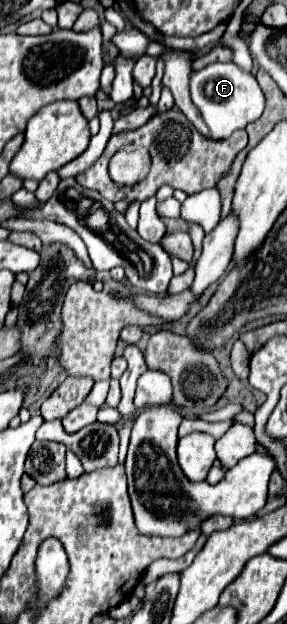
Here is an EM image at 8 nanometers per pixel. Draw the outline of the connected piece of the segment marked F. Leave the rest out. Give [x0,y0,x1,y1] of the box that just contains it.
[190,63,264,139]

